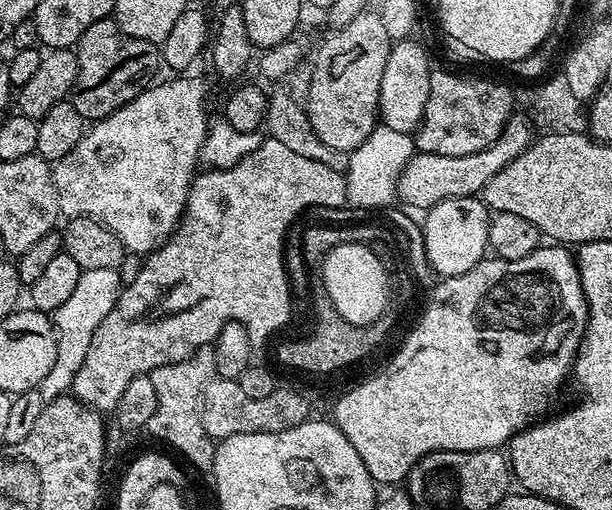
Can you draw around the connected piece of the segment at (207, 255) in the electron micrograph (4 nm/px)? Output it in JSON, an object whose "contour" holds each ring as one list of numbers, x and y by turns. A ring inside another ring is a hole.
{"contour":[[270,137,260,142,258,149,254,149,254,153,242,157,242,161,238,161,234,165,201,170,193,178,192,186,188,189,188,206,176,224,175,230,155,248,157,251,148,260,145,258,141,262,140,271,134,277,134,281,123,284,114,309,110,309,109,315,102,320,102,325,98,325,98,329,94,329,94,338,90,341,86,361,82,361,82,369,78,369,78,373,70,381,71,394,101,413,107,413,107,411,112,413,115,412,126,385,130,385,130,381,134,381,134,377,151,375,154,369,158,369,162,365,181,363,189,355,195,355,201,347,215,344,218,333,228,323,242,324,248,336,251,337,253,344,256,345,260,345,263,339,270,338,275,331,282,330,292,319,292,298,294,298,292,285,288,281,286,265,284,264,284,244,288,238,290,228,295,224,292,222,307,207,323,209,326,207,342,207,347,203,348,190,346,189,344,175,341,172,330,169,330,165,321,165,318,161,309,161,306,157,300,156,299,153,294,153,287,145,282,145,279,141,274,141]]}

